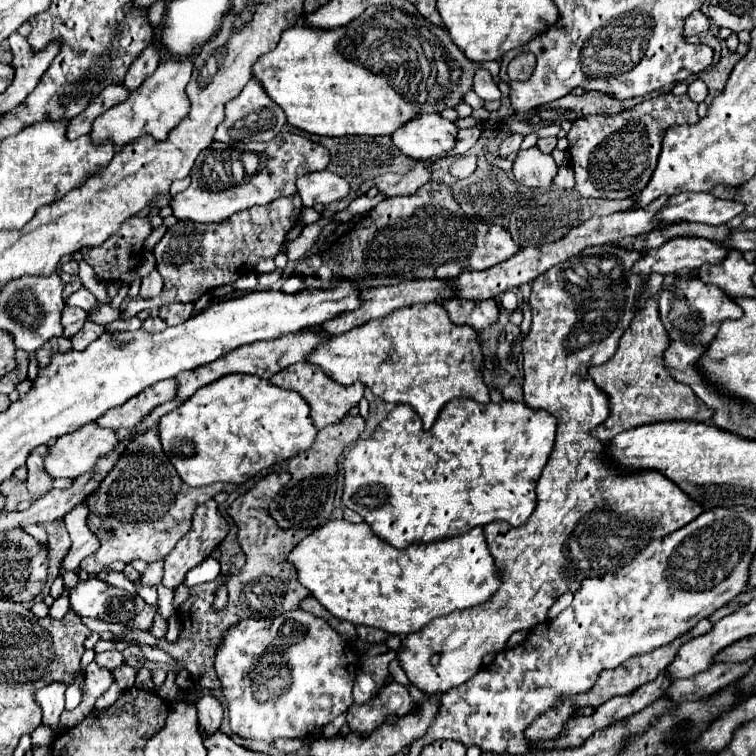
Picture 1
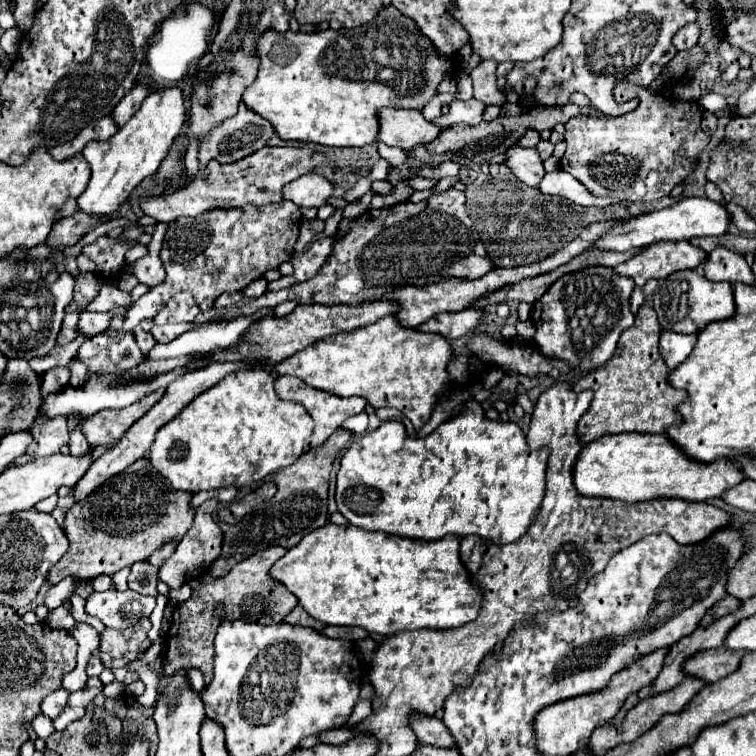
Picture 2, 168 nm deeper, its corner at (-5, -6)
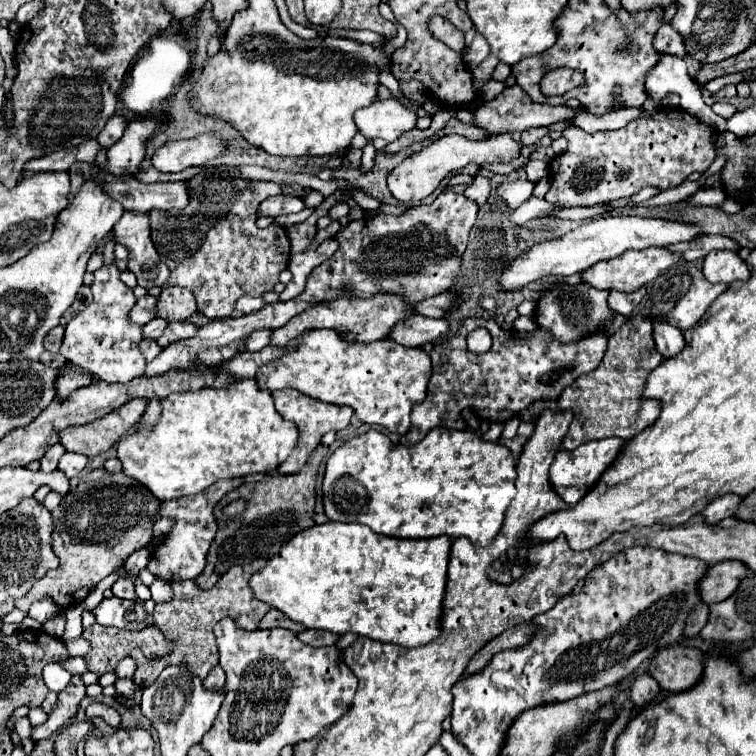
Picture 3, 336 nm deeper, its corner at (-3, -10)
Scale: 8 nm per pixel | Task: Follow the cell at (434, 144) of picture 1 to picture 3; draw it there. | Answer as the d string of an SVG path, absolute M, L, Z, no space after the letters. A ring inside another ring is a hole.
M378 100L372 106L356 110L354 122L366 138L394 142L400 134L416 126L416 114L400 106L396 100Z

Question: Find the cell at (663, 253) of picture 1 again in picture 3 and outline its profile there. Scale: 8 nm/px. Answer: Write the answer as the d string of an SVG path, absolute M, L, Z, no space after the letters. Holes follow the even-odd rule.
M656 246L650 250L628 250L626 254L622 254L618 258L590 266L590 270L582 272L582 282L588 286L594 286L598 290L620 290L620 292L630 294L630 292L642 288L644 284L652 282L656 276L660 276L664 270L678 264L680 260L682 260L682 254L674 254L674 252L668 252L666 248L656 248Z

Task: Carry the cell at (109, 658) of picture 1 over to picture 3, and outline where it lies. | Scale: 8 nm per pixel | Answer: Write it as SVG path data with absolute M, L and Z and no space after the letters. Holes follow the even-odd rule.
M70 656L66 662L60 662L62 664L62 668L64 670L68 670L70 674L84 674L86 672L86 664L84 664L84 660L80 658L80 656Z

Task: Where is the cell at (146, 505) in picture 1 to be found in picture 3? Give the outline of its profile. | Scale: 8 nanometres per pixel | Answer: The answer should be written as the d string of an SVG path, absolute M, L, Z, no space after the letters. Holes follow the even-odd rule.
M98 468L84 474L78 484L50 512L54 530L52 546L60 564L40 578L26 598L16 602L16 608L28 608L42 598L50 598L60 608L72 606L72 596L80 590L90 592L102 578L112 574L134 550L140 550L152 540L150 516L160 508L160 500L150 494L140 482L126 474L108 474Z

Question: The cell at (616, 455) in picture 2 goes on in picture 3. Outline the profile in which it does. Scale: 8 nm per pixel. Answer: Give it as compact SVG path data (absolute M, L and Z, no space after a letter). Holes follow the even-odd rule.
M604 438L604 440L594 440L578 446L576 450L560 450L550 466L550 484L556 488L558 496L568 502L568 506L578 504L582 496L598 482L598 478L608 470L608 466L618 458L620 450L624 446L622 438Z

